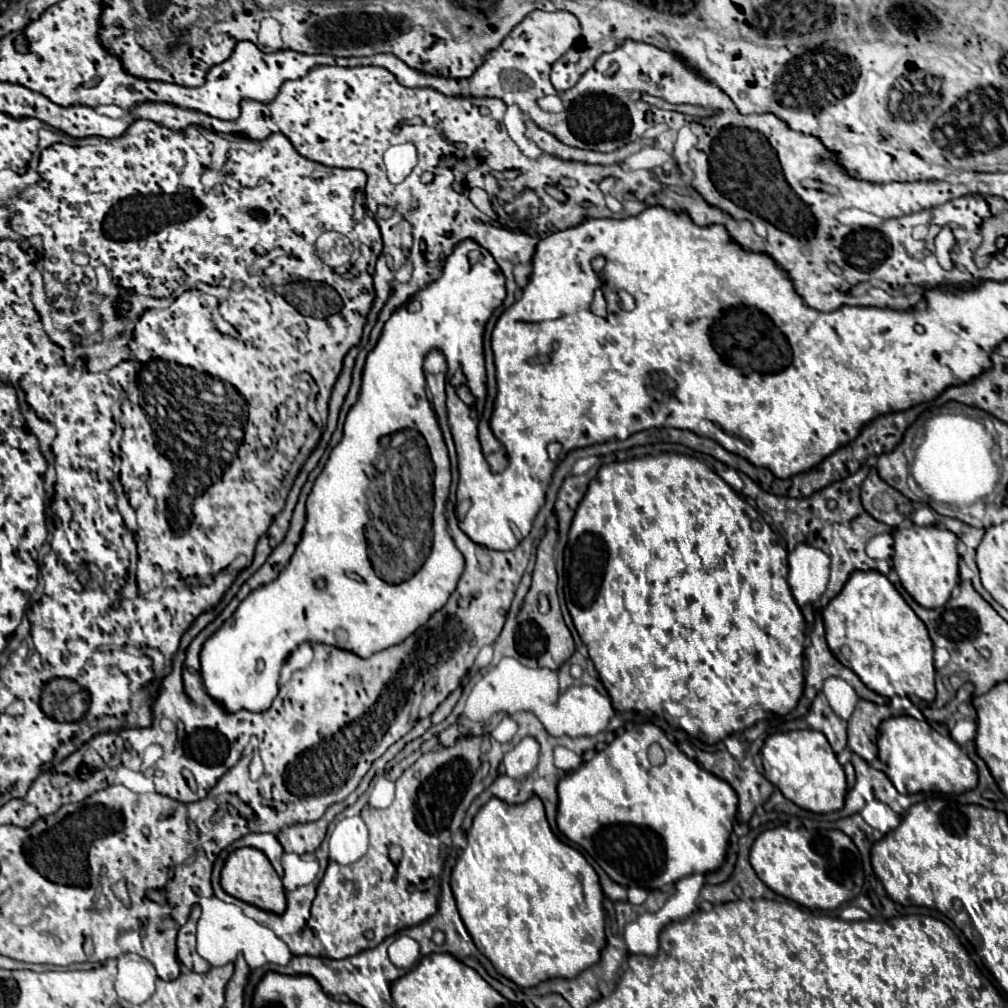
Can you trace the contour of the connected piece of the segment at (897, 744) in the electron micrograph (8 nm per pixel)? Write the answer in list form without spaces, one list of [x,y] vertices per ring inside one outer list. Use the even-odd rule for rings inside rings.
[[[894,716],[878,726],[878,758],[886,764],[884,772],[900,794],[962,794],[978,782],[978,772],[968,754],[952,738],[938,734],[928,722],[912,716]]]

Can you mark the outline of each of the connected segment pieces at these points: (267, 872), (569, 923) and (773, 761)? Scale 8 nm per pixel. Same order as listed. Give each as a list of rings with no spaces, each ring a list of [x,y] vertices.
[[[238,848],[228,854],[224,868],[222,868],[222,888],[232,894],[238,900],[244,900],[248,904],[254,904],[268,912],[282,914],[286,910],[286,890],[282,886],[280,876],[272,868],[270,860],[266,860],[264,852],[258,848]]]
[[[536,796],[516,806],[490,798],[474,816],[466,838],[468,848],[458,856],[452,872],[452,892],[478,950],[490,958],[502,976],[528,988],[554,976],[578,976],[582,968],[590,968],[598,960],[604,928],[604,894],[598,876],[578,850],[552,834],[544,806]]]
[[[818,730],[776,732],[764,740],[760,750],[764,776],[794,804],[804,810],[826,814],[840,810],[846,796],[846,774],[836,760],[826,736]]]

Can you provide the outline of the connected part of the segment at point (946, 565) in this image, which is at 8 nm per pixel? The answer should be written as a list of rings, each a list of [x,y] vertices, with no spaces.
[[[906,526],[894,530],[892,566],[904,590],[924,608],[940,608],[958,584],[958,538],[950,530],[938,526]]]

